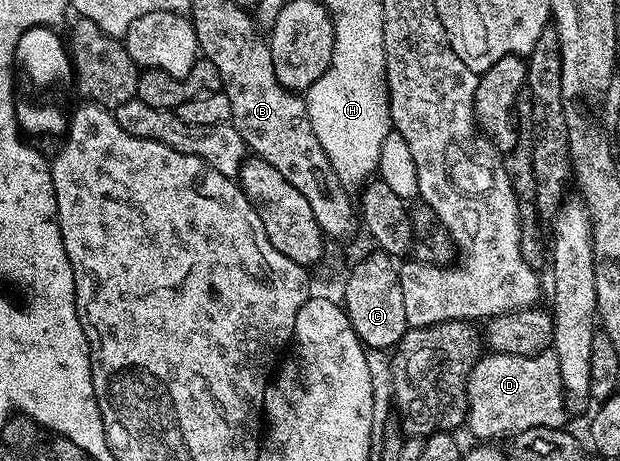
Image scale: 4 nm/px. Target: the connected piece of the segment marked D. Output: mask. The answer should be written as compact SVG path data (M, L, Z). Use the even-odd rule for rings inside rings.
M543 351L531 357L509 357L503 353L480 356L467 379L466 397L465 424L478 439L505 438L536 427L561 429L568 420L566 400L562 398L560 367L552 351Z

